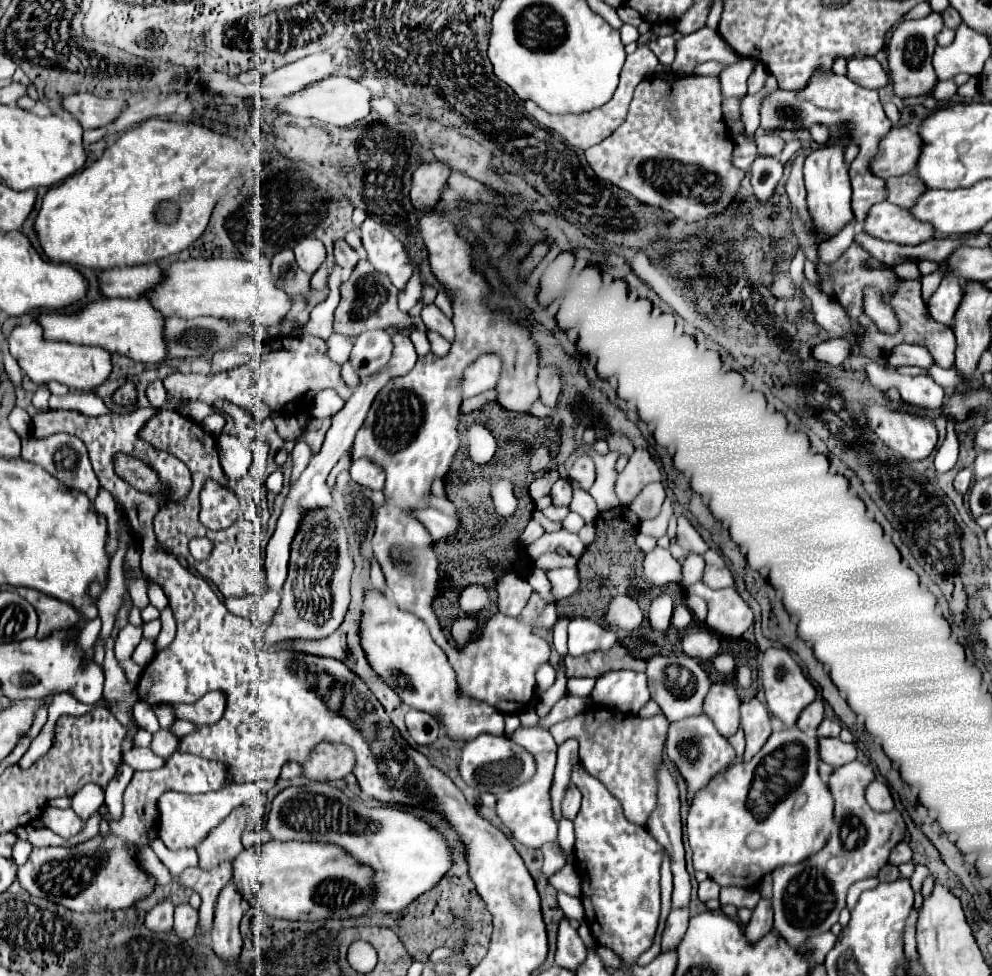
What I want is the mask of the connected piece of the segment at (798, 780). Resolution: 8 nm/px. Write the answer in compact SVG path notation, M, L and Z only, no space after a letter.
M793 726L773 732L751 762L733 764L719 772L719 776L713 776L709 784L695 794L687 816L695 870L707 872L719 886L753 888L759 884L761 876L773 872L775 868L783 864L799 864L819 852L831 836L831 820L835 812L833 796L819 778L819 764L819 740Z

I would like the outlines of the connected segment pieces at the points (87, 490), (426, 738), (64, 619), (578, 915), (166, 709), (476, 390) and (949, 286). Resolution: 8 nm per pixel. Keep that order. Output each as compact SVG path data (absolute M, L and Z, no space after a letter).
M53 434L43 440L27 438L27 442L21 442L21 458L39 464L43 470L47 470L51 476L55 476L61 484L67 484L67 488L79 490L79 492L87 494L89 500L95 500L95 496L99 492L99 482L89 464L87 448L79 438L75 438L71 434Z
M409 710L405 716L405 724L407 730L411 734L411 738L417 744L431 744L437 740L441 726L437 724L437 720L427 714L427 712L419 712L419 710Z
M15 588L13 592L21 594L37 610L37 616L41 620L37 636L47 636L47 632L53 632L55 628L71 628L81 620L81 612L67 602L61 602L57 598L27 588Z
M558 892L557 901L566 917L576 919L579 922L584 921L585 911L580 897L569 896L563 892Z
M153 706L157 718L159 718L159 724L161 728L171 728L171 724L175 722L175 716L173 716L173 710L171 706Z
M481 356L477 358L465 372L463 380L459 382L459 388L463 392L463 398L477 396L481 392L487 392L495 386L501 372L501 360L499 356Z
M943 278L939 288L933 292L933 296L927 300L929 314L947 326L953 326L953 314L961 302L961 286L953 278Z

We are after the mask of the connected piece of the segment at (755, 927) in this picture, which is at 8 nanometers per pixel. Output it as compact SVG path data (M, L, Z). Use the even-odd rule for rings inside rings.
M761 898L753 910L753 916L749 920L749 924L745 926L745 936L751 942L757 942L761 936L765 936L767 932L771 932L773 928L773 910L771 910L771 900L769 898Z

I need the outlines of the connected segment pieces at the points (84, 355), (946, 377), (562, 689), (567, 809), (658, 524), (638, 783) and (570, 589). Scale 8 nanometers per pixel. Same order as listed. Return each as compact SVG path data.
M35 322L15 326L7 338L7 348L21 366L23 374L29 376L35 384L47 384L55 380L69 386L71 390L87 392L95 386L101 386L111 372L111 356L107 350L99 346L77 346L69 342L45 342L41 326Z
M933 365L927 370L927 376L931 376L943 388L959 388L965 382L965 378L955 368L945 370L945 368L939 368L937 365Z
M565 668L563 670L559 670L557 672L557 680L555 680L555 684L539 698L539 702L537 702L537 714L539 714L539 718L543 718L549 710L551 710L551 706L561 698L561 696L565 696L567 694L567 678L565 678Z
M571 784L571 788L567 788L567 796L563 796L563 804L561 804L563 816L573 820L579 812L579 806L581 806L581 792L575 784Z
M666 498L660 514L651 520L641 522L639 531L655 538L661 538L667 534L669 520L673 515L673 506L671 506L671 499Z
M593 708L589 712L581 712L575 718L555 724L549 732L553 734L557 744L567 738L577 738L583 768L593 778L601 780L605 788L621 802L625 818L629 822L645 826L649 812L653 812L657 804L657 780L653 762L663 754L667 726L669 722L665 716L639 718L611 712L607 708Z
M555 568L555 570L545 570L549 582L551 582L551 594L555 602L569 598L577 588L579 588L579 576L577 568Z

